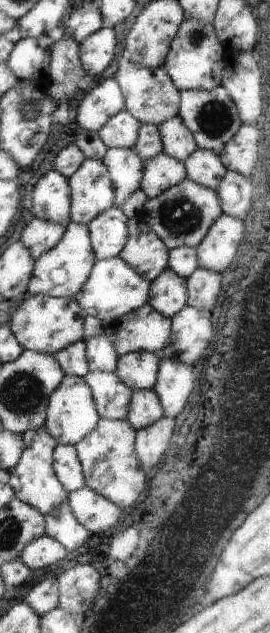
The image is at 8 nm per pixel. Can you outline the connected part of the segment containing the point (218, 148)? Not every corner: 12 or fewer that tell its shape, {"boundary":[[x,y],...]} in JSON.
{"boundary":[[222,84],[182,91],[179,116],[218,155],[242,125]]}

